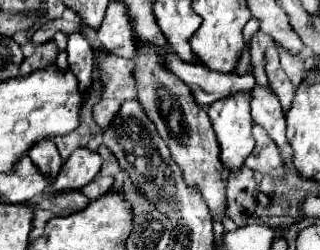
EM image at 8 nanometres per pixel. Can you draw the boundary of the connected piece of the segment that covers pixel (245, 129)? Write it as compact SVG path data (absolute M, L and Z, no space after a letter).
M232 95L232 99L216 101L210 105L208 115L220 143L224 167L230 173L238 173L254 149L254 123L250 117L248 95Z

